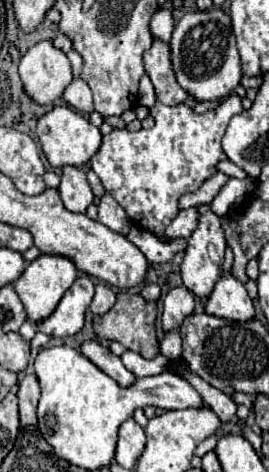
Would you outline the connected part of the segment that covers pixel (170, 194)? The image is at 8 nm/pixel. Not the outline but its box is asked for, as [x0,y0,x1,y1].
[91,92,241,240]

